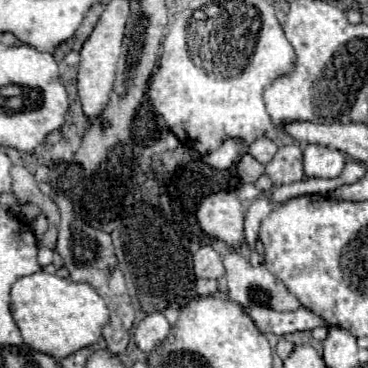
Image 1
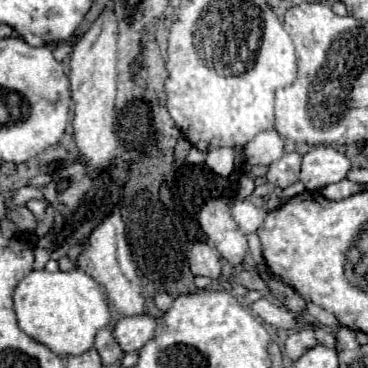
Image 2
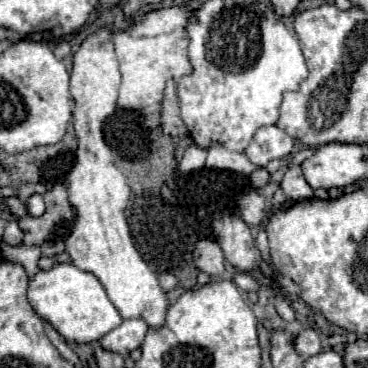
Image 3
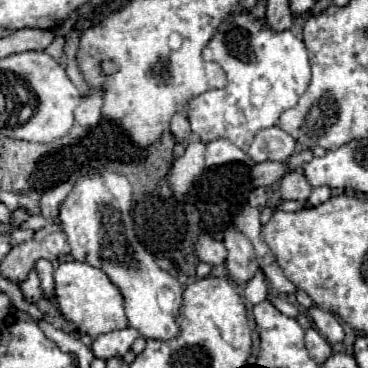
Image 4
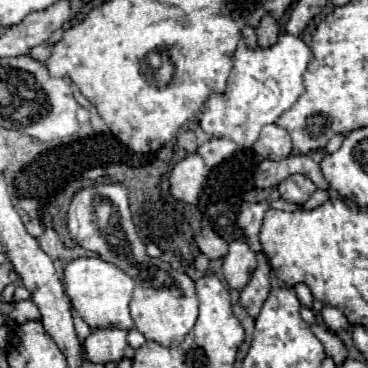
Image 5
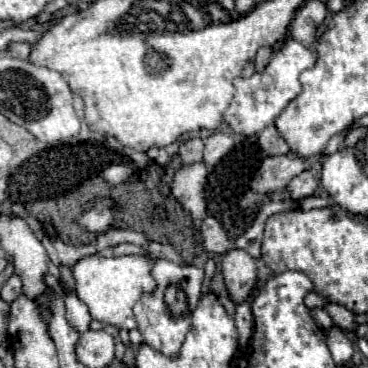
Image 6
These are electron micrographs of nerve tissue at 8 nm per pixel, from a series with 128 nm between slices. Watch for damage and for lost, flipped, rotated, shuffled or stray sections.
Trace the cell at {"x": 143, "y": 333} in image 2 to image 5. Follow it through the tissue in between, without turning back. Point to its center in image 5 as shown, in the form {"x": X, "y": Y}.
{"x": 106, "y": 345}

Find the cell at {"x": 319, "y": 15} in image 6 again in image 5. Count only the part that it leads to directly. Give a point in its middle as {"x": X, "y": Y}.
{"x": 304, "y": 10}

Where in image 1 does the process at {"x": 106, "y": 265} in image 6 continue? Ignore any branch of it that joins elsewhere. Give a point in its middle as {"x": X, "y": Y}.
{"x": 55, "y": 316}

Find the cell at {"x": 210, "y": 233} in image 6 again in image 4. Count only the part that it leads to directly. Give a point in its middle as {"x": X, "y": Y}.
{"x": 212, "y": 252}

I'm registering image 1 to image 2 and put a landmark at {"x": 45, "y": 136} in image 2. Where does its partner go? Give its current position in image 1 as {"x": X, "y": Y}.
{"x": 50, "y": 132}

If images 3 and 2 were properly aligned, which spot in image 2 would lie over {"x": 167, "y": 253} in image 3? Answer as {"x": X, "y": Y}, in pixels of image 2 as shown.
{"x": 164, "y": 252}

